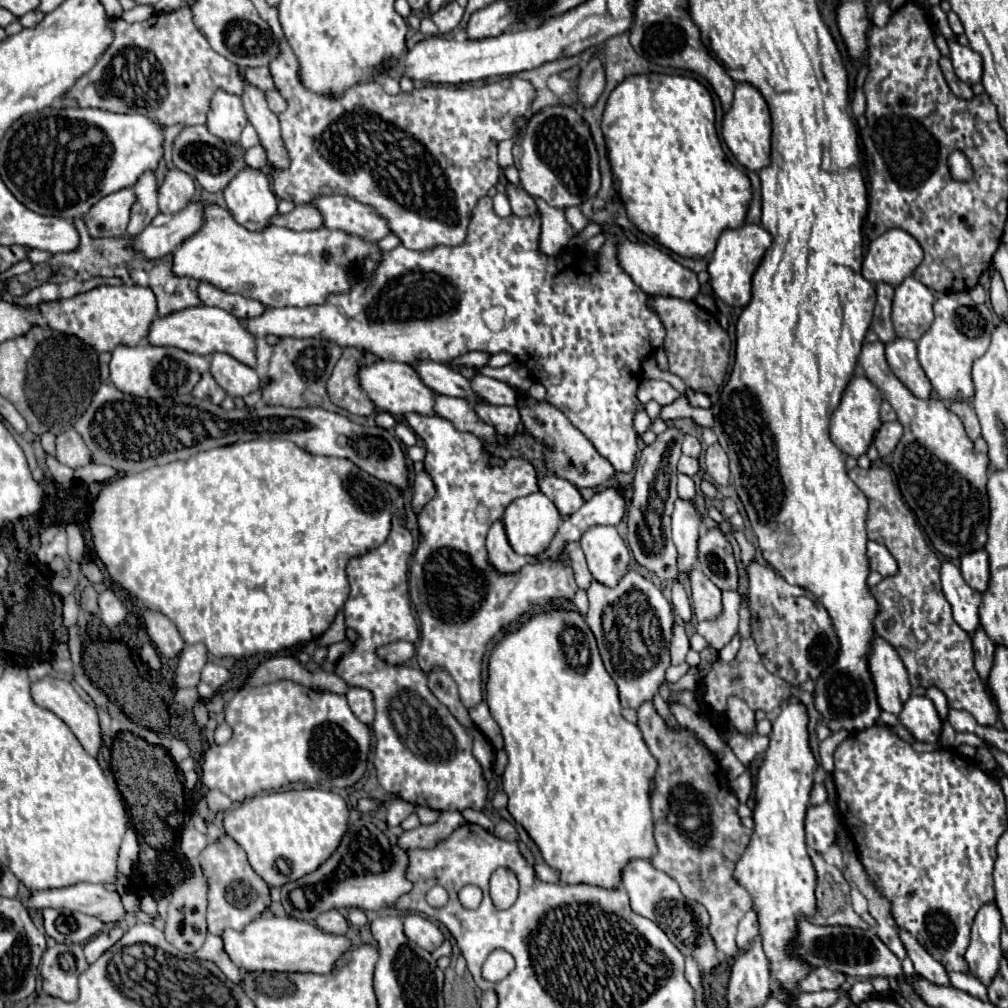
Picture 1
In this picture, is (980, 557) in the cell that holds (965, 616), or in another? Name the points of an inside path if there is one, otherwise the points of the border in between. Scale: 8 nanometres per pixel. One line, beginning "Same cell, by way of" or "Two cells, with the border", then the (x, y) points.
Two cells, with the border (958, 564), (968, 586), (982, 593)

